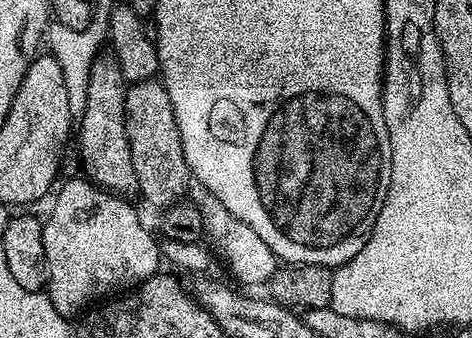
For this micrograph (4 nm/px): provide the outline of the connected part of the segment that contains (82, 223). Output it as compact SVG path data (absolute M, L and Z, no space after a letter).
M85 178L70 180L60 188L57 189L58 197L57 192L53 197L54 209L51 210L50 217L45 217L42 237L46 251L48 297L61 316L69 317L72 314L70 312L81 313L90 297L98 296L118 285L141 280L154 268L159 253L158 242L152 240L151 229L142 225L142 220L138 217L137 210L130 205L129 199L107 192L105 188L100 188Z

